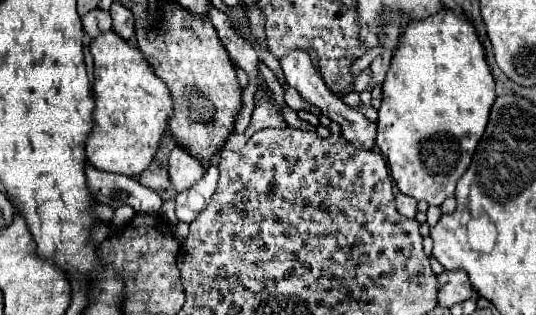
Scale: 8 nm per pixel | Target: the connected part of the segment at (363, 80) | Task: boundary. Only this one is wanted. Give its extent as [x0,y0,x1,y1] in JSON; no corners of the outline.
[354,68,372,93]

